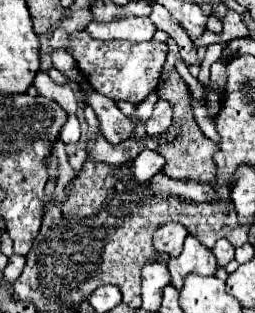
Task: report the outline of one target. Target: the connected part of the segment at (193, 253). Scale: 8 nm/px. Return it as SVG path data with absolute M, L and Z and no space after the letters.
M187 236L183 250L179 256L169 260L169 272L171 272L171 284L181 290L183 280L189 274L199 276L213 276L217 270L217 262L211 250L205 250L203 244L195 236Z

